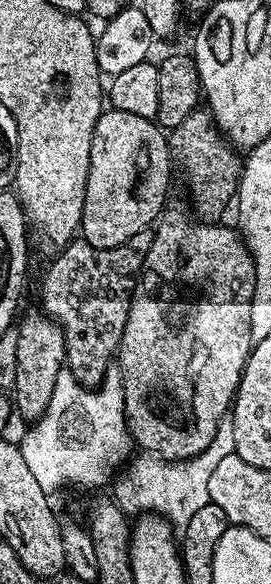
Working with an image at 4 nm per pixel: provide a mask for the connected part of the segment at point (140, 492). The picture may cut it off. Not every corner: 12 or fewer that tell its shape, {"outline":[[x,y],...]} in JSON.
{"outline":[[226,414],[190,460],[134,455],[112,481],[126,514],[156,514],[183,530],[223,458],[234,453]]}

